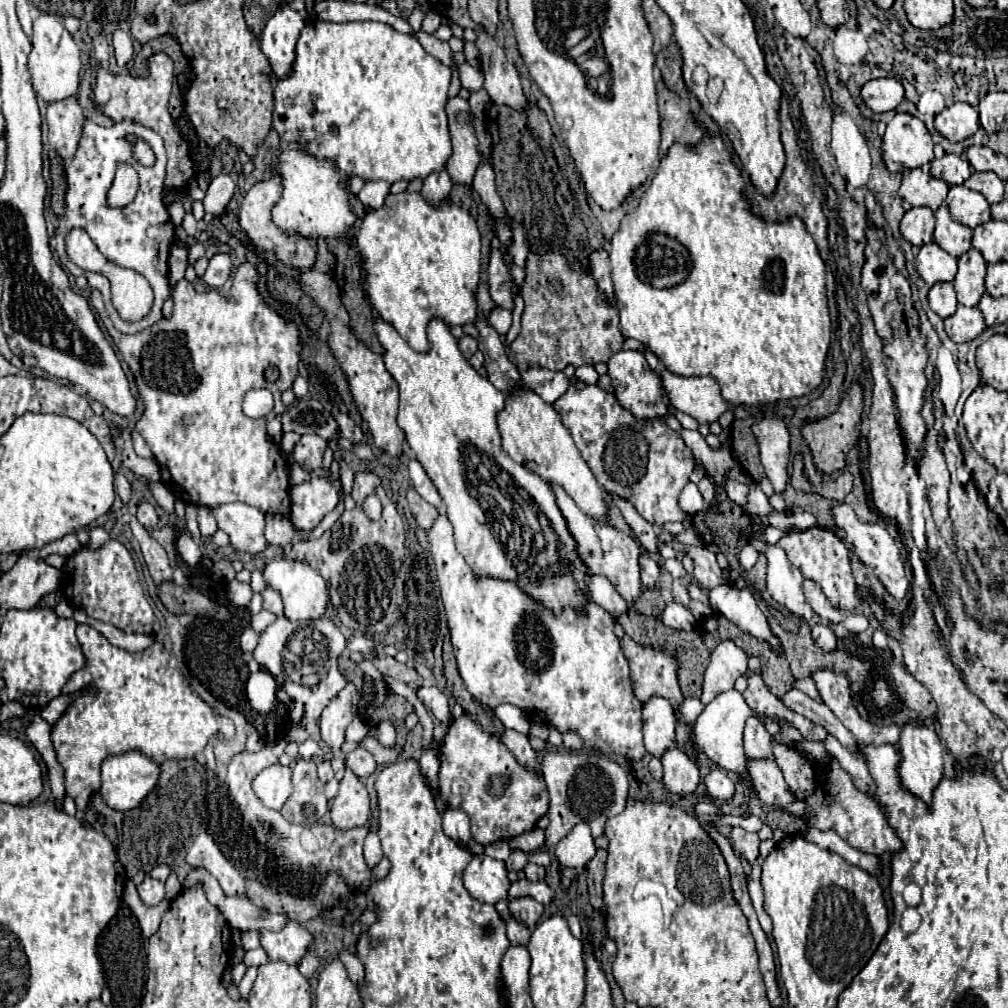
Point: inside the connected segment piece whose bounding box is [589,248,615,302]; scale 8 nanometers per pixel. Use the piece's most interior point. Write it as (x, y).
(599, 259)

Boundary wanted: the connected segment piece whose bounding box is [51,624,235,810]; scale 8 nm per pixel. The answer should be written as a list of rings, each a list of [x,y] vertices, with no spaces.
[[[89,624],[77,626],[77,638],[81,642],[87,664],[69,676],[67,684],[63,686],[63,694],[73,694],[89,686],[93,686],[95,692],[81,694],[79,698],[75,698],[51,728],[51,742],[55,748],[57,760],[65,772],[65,790],[75,800],[77,808],[85,810],[93,794],[99,792],[101,762],[111,754],[121,754],[137,748],[143,754],[151,756],[155,762],[163,764],[165,760],[171,760],[171,758],[193,758],[197,752],[203,752],[203,748],[207,746],[207,740],[215,734],[223,734],[227,738],[235,734],[233,722],[229,718],[219,716],[207,702],[203,702],[189,688],[181,672],[169,666],[169,652],[163,648],[161,642],[155,642],[153,646],[131,654],[123,648],[109,644],[109,640]]]

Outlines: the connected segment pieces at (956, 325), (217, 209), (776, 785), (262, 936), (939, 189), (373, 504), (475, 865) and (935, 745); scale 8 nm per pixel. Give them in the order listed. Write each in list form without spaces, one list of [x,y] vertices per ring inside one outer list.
[[[959,306],[957,312],[945,318],[945,332],[953,342],[969,342],[975,340],[985,330],[985,320],[979,308]]]
[[[221,174],[221,176],[213,178],[209,184],[209,190],[205,194],[205,200],[203,200],[205,214],[221,216],[233,196],[233,192],[235,192],[235,182],[231,180],[231,176]]]
[[[773,758],[771,760],[747,760],[745,774],[751,782],[751,788],[755,790],[757,798],[763,804],[779,806],[793,816],[807,814],[805,800],[799,800],[791,794],[791,790],[787,788],[787,784],[783,780],[783,774]]]
[[[289,920],[281,930],[259,930],[259,942],[269,960],[285,960],[299,964],[315,944],[315,938],[295,920]]]
[[[915,168],[903,176],[899,196],[911,206],[927,206],[937,210],[947,198],[949,186],[943,180],[937,180],[929,174],[929,168]]]
[[[370,495],[363,503],[363,509],[367,517],[371,520],[378,520],[381,517],[382,506],[375,495]]]
[[[485,854],[475,856],[463,872],[463,884],[473,898],[485,904],[497,904],[507,898],[509,878],[505,862],[493,860]]]
[[[911,720],[911,722],[903,724],[903,728],[901,728],[901,740],[899,740],[898,748],[901,748],[901,756],[903,756],[903,760],[899,764],[899,776],[901,776],[903,788],[907,788],[911,794],[923,798],[929,804],[931,792],[943,776],[943,752],[941,752],[941,740],[939,740],[937,732],[933,728],[927,728],[925,724]]]

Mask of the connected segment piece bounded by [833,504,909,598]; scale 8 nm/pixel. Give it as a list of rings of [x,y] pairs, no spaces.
[[[839,504],[835,510],[835,522],[839,528],[843,528],[847,532],[847,540],[855,546],[855,554],[873,568],[875,576],[883,582],[883,586],[887,588],[887,592],[891,592],[895,598],[903,598],[907,592],[907,578],[905,578],[905,570],[903,570],[903,562],[901,562],[901,554],[899,548],[895,544],[895,536],[887,530],[887,526],[881,526],[879,522],[861,522],[857,518],[857,514],[853,512],[853,508],[849,504]]]

